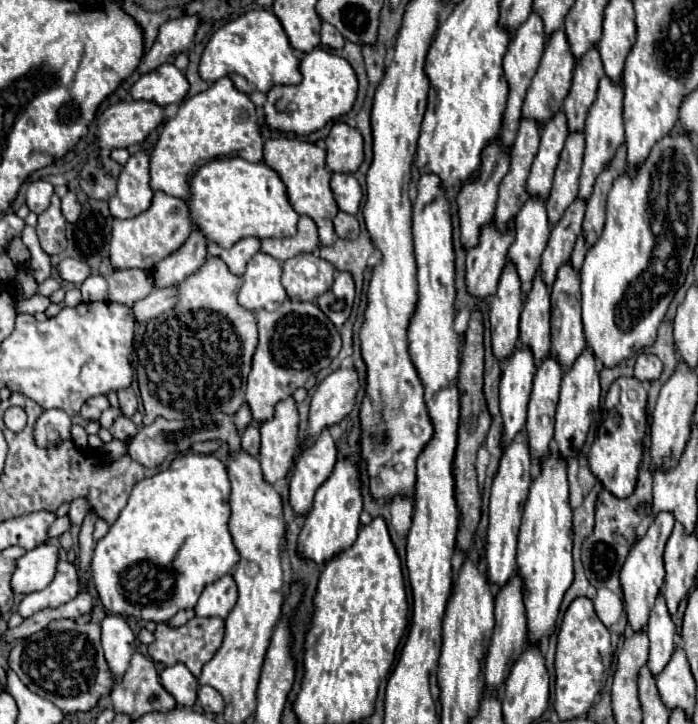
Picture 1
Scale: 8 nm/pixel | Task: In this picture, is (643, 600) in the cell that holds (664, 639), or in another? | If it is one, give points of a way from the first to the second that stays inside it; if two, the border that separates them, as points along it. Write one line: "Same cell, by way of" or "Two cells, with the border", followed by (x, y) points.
Two cells, with the border (645, 629), (655, 600), (660, 591), (663, 590)

